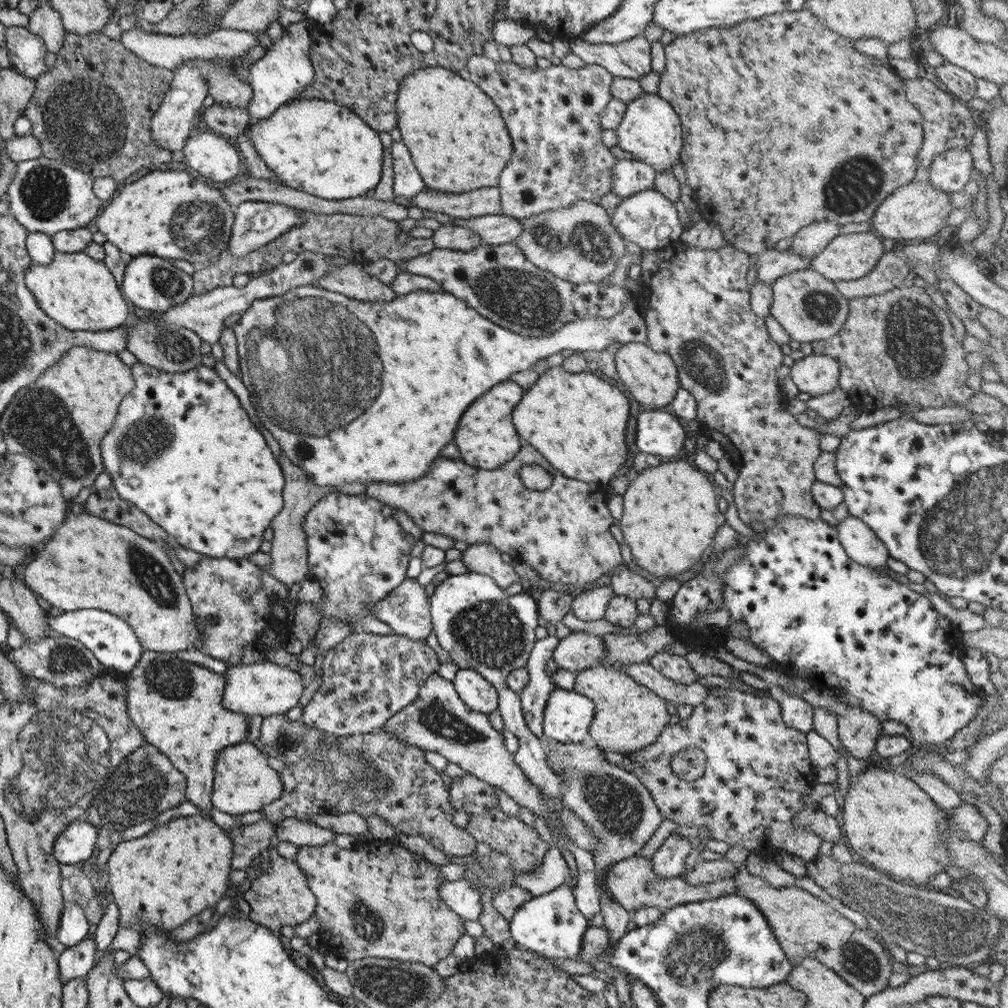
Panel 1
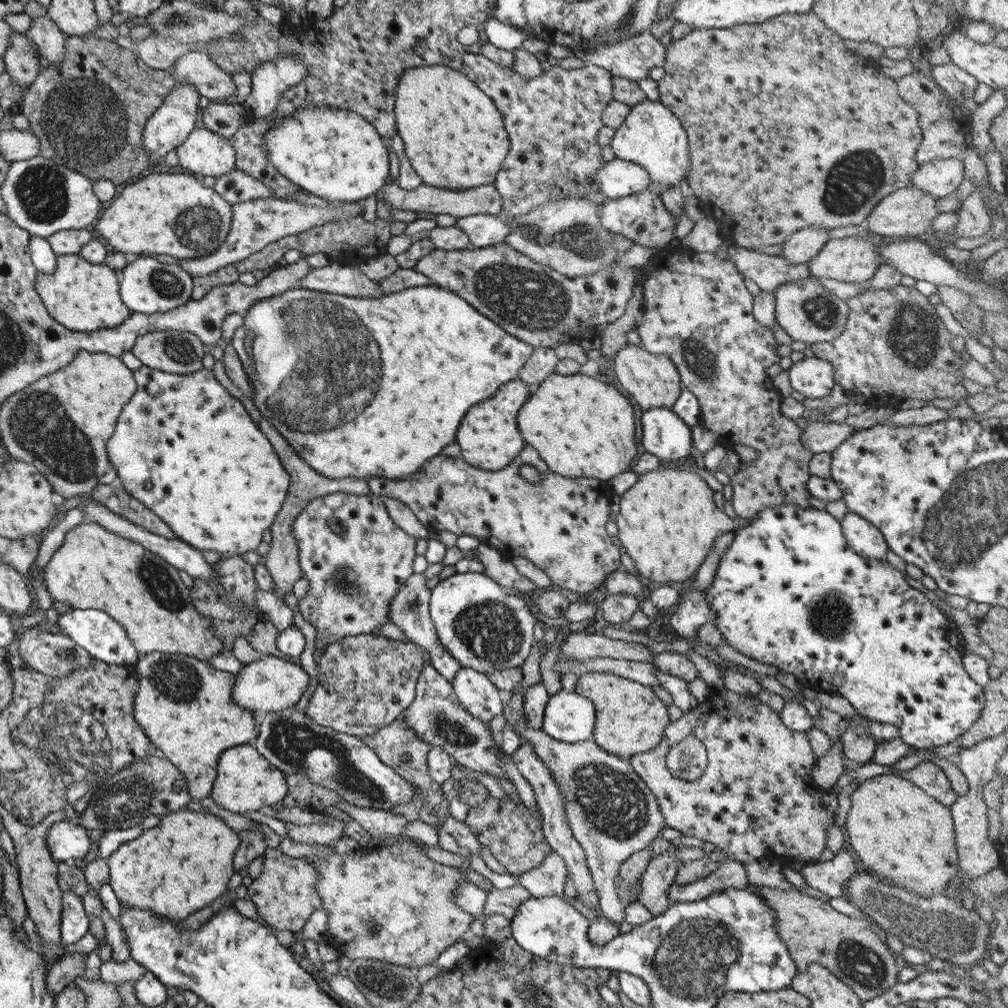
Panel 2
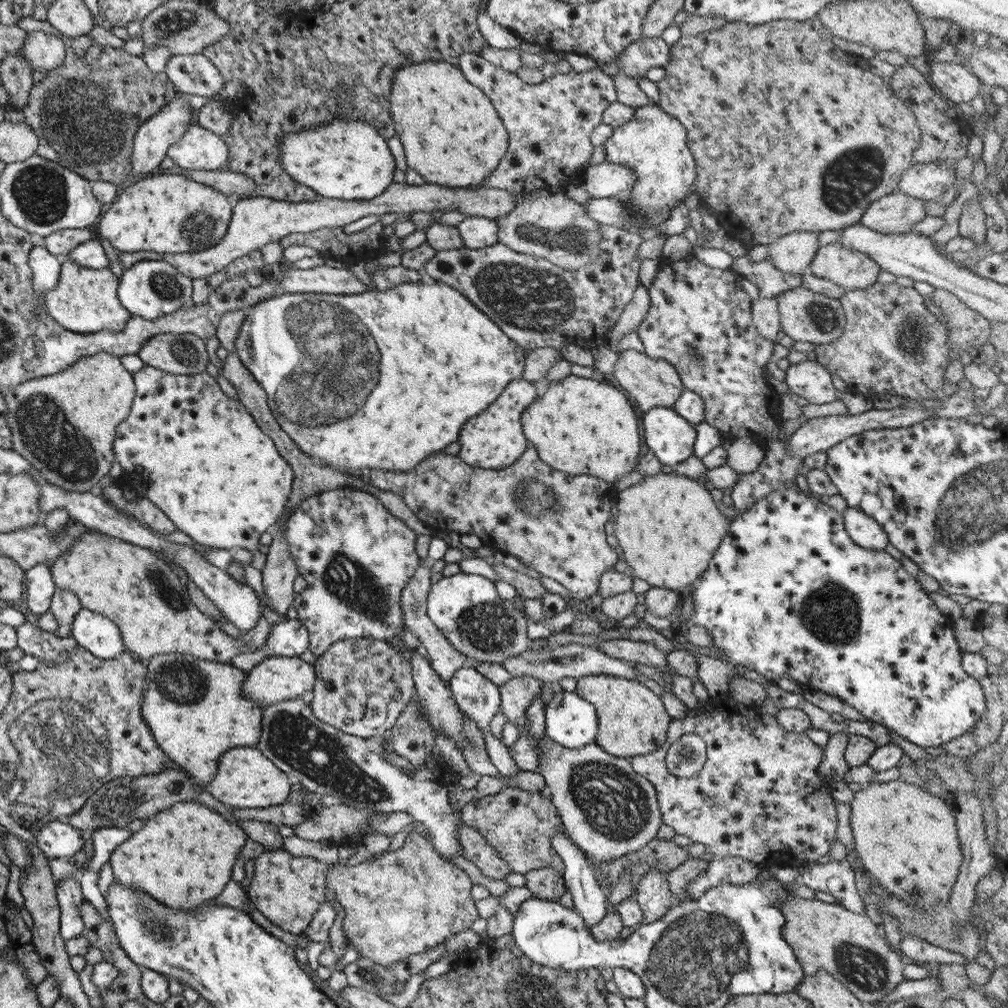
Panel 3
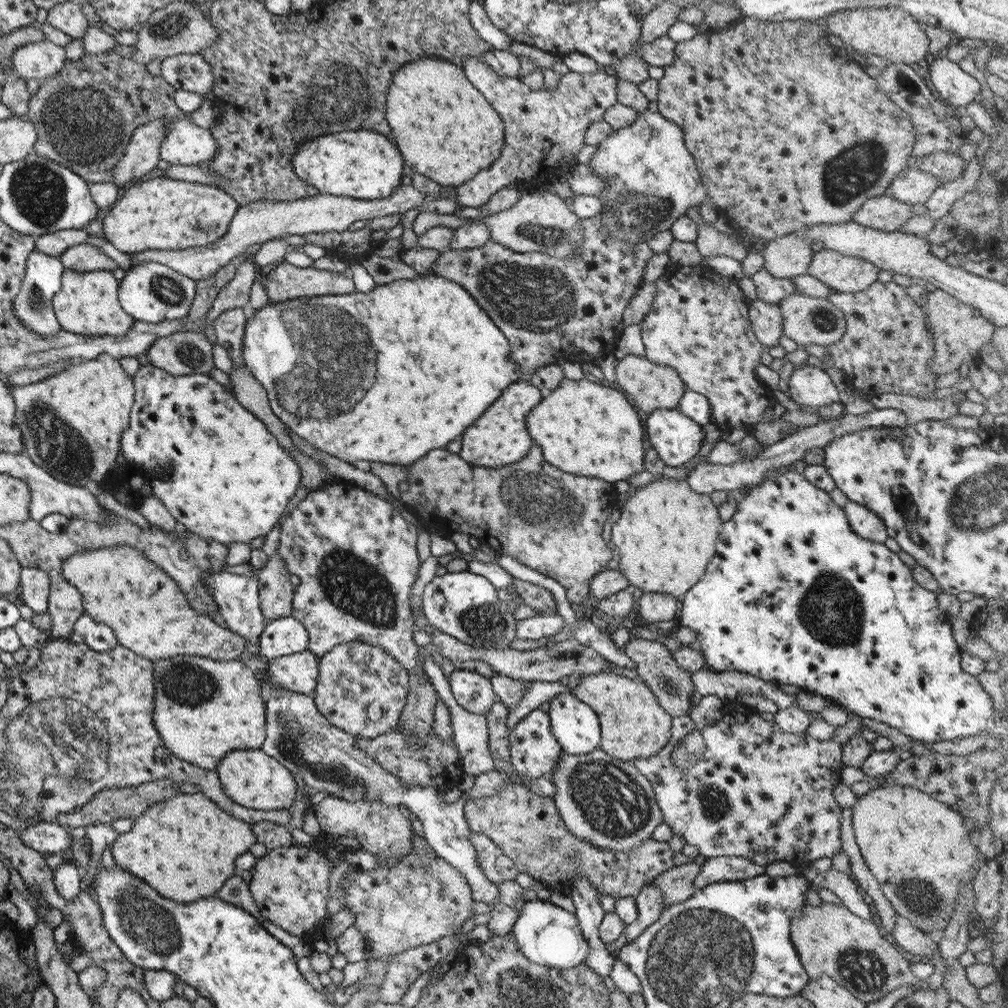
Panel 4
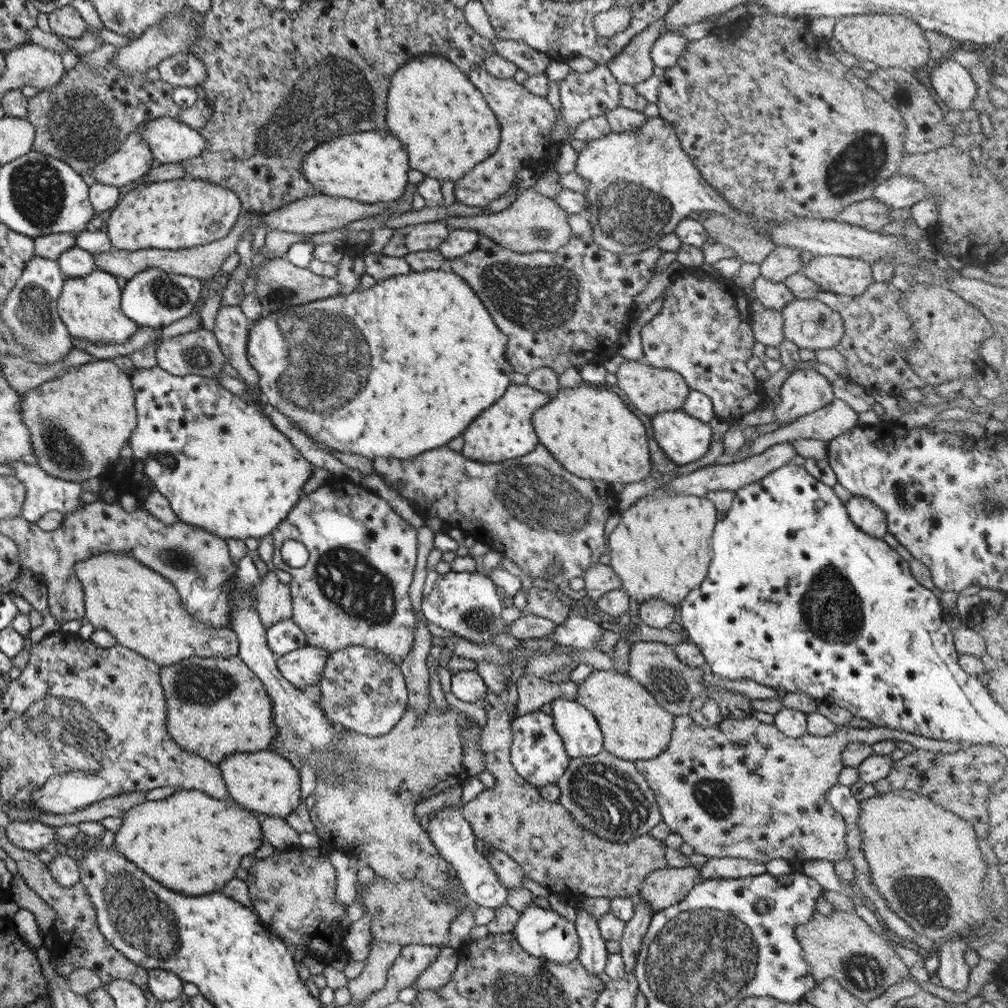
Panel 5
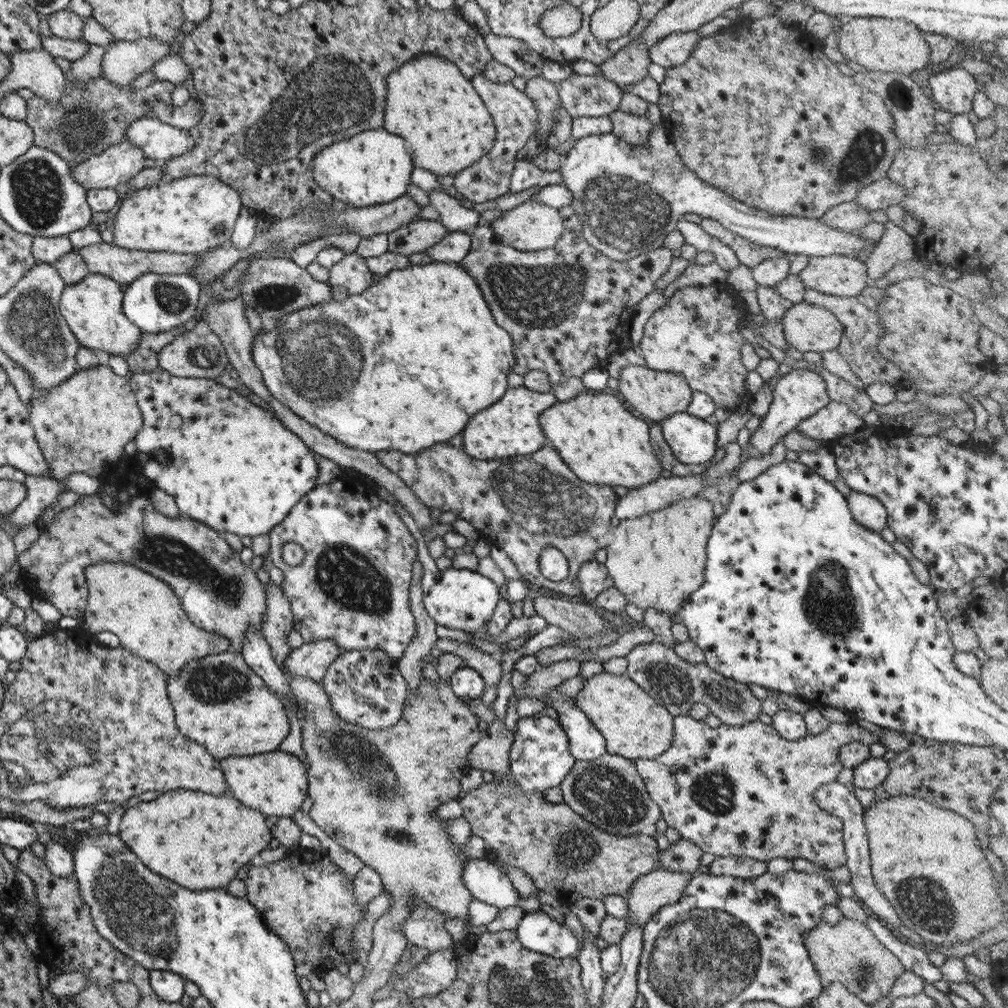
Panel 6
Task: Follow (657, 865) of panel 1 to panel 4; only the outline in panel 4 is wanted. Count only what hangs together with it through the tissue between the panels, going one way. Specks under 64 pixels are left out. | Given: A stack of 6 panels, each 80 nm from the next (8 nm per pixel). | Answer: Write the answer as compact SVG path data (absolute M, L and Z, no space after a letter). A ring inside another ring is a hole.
M647 883L640 888L640 891L634 897L637 916L631 924L624 927L626 940L632 941L642 930L645 930L656 918L659 918L664 909L663 895L657 885Z

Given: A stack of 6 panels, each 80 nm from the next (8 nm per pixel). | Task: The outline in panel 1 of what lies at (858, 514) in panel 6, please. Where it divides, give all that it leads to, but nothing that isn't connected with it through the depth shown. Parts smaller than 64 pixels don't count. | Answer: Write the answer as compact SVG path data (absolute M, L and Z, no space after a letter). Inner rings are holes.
M848 515L835 529L841 547L851 561L861 566L886 566L888 553L885 546L861 520Z

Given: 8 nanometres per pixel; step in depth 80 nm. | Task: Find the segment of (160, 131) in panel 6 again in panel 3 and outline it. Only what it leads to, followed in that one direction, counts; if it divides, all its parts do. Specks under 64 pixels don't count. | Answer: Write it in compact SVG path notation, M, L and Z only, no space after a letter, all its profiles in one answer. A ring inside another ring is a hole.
M192 122L185 128L179 141L167 147L166 156L187 170L224 170L228 148L219 135Z

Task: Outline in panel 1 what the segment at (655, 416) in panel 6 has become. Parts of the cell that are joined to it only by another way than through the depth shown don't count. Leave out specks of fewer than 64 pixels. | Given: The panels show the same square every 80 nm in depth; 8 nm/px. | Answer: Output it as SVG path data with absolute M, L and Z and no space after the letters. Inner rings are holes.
M625 343L619 345L613 355L614 365L627 392L633 396L641 409L661 408L671 402L675 391L679 388L676 366L668 353L651 350L644 343Z

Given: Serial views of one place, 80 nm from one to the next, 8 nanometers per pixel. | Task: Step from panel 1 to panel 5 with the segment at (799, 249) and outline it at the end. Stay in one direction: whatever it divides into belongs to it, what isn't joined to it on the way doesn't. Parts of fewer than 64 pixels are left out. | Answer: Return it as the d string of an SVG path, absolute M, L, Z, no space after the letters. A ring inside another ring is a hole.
M774 245L773 249L760 262L759 274L773 282L784 282L787 276L801 270L800 250L785 245Z

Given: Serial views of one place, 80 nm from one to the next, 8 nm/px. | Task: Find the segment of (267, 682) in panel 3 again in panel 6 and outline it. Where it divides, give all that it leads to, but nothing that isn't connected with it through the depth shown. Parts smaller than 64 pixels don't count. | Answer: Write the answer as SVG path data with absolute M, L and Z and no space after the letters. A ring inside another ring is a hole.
M317 640L303 643L291 649L282 660L286 674L302 676L318 682L325 674L331 661L343 650L337 648L332 640Z

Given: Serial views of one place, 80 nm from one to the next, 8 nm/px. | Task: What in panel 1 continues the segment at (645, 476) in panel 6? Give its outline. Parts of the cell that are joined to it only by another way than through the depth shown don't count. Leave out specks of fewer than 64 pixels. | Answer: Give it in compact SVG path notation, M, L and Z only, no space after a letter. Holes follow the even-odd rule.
M561 365L545 369L524 392L512 412L517 434L566 478L608 484L627 456L623 432L628 398L593 372L570 373Z

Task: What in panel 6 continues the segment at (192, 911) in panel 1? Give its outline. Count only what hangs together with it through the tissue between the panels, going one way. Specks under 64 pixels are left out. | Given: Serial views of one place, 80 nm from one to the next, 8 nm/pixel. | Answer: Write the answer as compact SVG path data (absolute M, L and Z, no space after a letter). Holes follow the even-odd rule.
M176 788L157 794L154 800L139 801L129 807L121 816L116 835L153 874L159 874L187 890L209 890L225 888L235 878L239 868L257 860L259 852L272 840L267 819L258 810L243 806L228 792L223 796L213 796L196 790Z

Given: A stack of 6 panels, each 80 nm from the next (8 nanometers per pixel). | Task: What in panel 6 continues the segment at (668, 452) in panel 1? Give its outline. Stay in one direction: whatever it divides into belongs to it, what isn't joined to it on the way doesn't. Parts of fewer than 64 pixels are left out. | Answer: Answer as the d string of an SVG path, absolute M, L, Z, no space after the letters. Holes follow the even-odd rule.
M682 412L670 414L657 423L661 438L681 464L707 463L715 454L716 429L712 419L695 418Z

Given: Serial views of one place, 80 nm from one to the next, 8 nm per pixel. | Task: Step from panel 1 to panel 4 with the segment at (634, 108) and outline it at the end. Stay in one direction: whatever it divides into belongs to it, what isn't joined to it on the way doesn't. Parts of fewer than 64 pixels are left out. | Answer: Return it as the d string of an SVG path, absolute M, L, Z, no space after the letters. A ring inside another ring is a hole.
M638 111L629 126L612 130L586 165L606 184L596 197L604 206L599 218L612 239L645 242L652 234L667 230L689 206L712 205L684 146L680 126L658 112Z

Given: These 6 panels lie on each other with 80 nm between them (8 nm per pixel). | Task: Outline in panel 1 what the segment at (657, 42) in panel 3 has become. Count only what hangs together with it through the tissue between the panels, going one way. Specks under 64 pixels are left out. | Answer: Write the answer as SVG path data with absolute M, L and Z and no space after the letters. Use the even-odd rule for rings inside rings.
M642 35L618 44L588 44L580 38L568 43L569 52L575 54L584 64L601 66L612 76L639 80L652 71L651 55L649 55L651 44Z

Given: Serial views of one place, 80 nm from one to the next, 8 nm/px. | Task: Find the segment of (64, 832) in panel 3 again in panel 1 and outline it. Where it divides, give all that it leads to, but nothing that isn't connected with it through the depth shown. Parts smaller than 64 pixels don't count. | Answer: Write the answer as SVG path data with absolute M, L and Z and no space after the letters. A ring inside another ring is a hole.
M75 819L56 836L53 856L63 865L79 865L87 860L95 848L96 828L87 820Z

